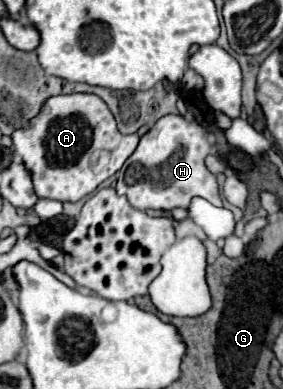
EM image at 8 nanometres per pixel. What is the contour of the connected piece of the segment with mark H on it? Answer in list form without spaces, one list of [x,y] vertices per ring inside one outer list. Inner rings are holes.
[[[166,114],[140,138],[134,154],[116,174],[116,192],[126,196],[136,210],[188,210],[196,196],[206,198],[214,206],[222,206],[216,176],[204,164],[210,150],[212,144],[200,124],[182,114]],[[156,170],[160,174],[154,174]]]

